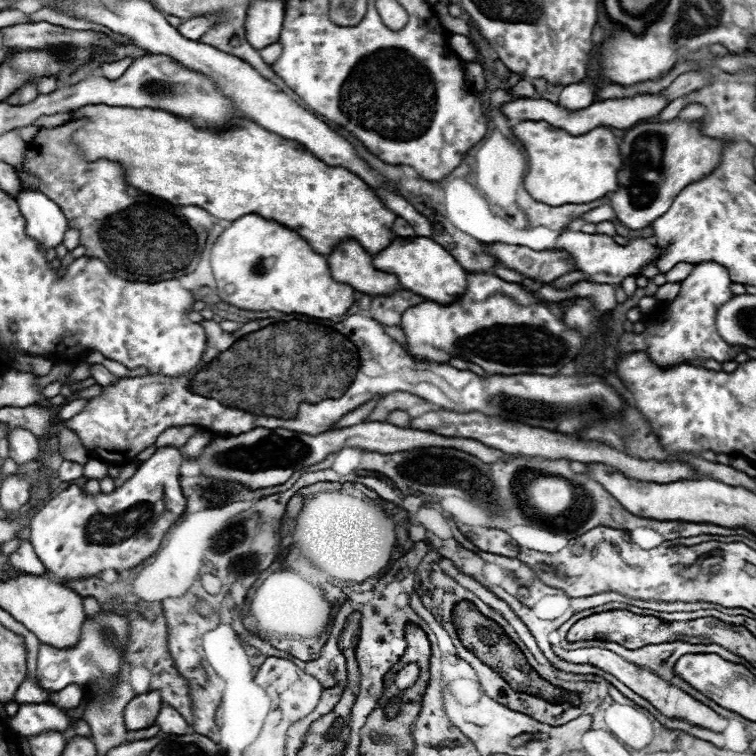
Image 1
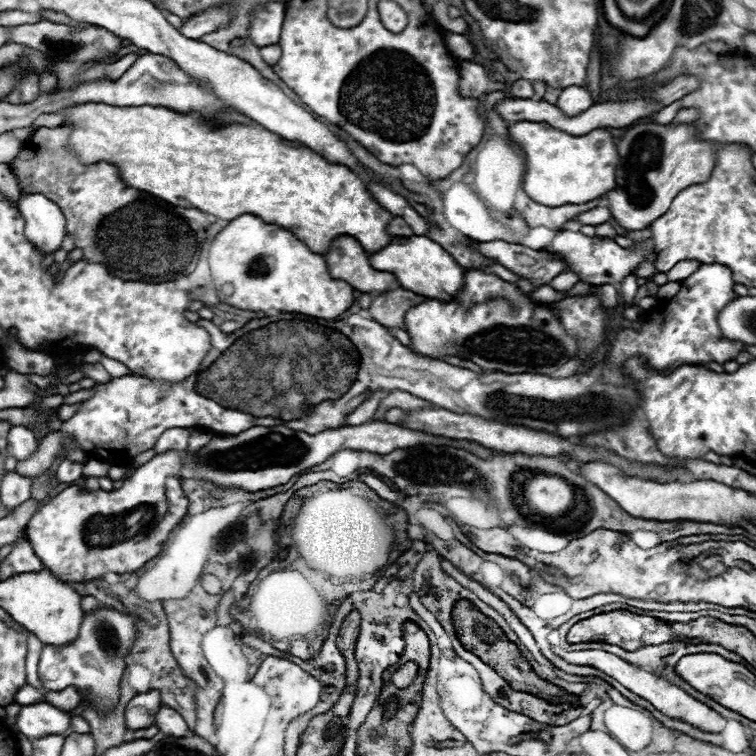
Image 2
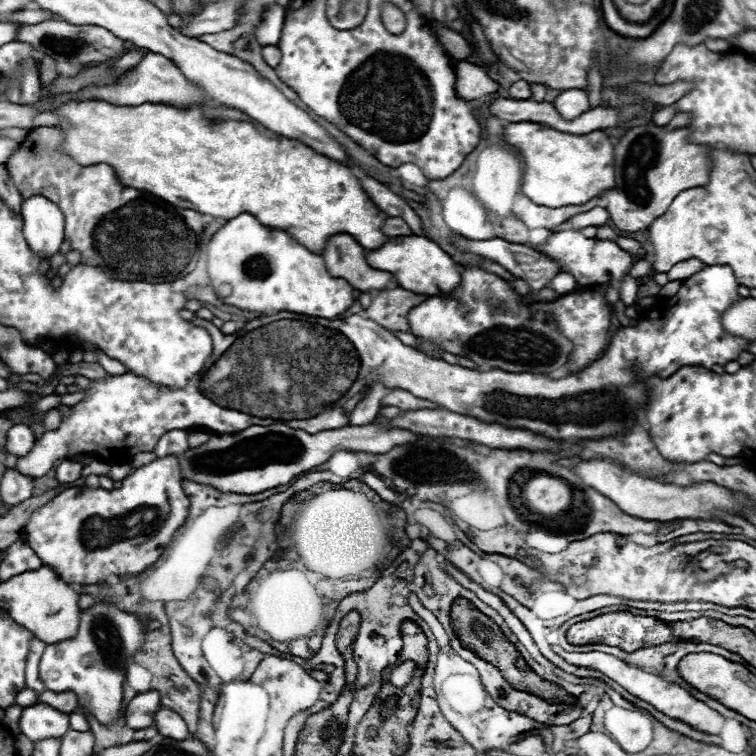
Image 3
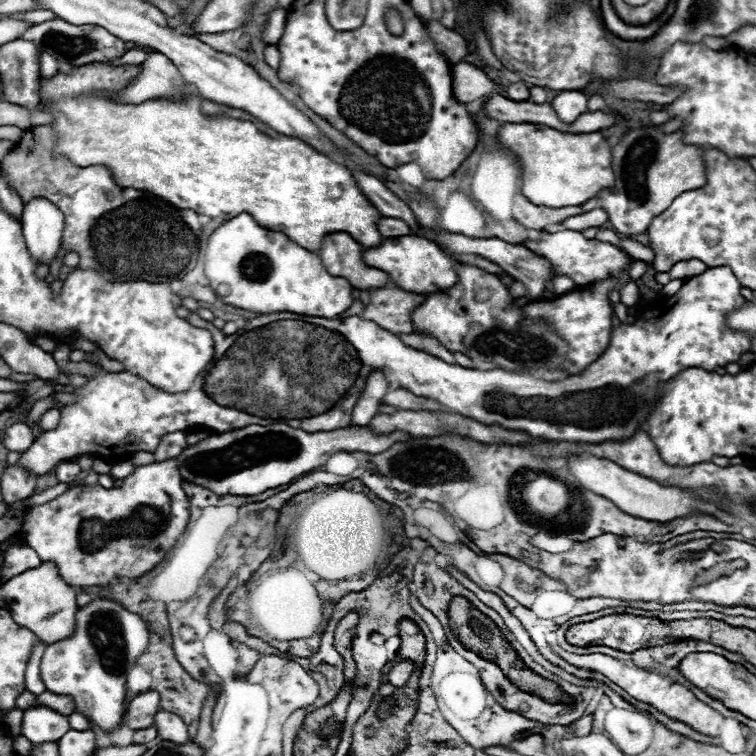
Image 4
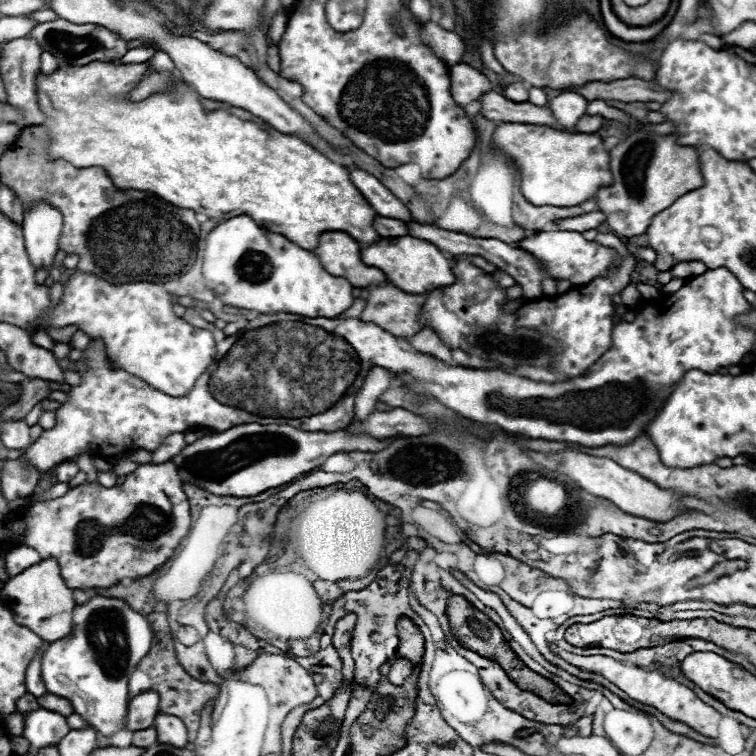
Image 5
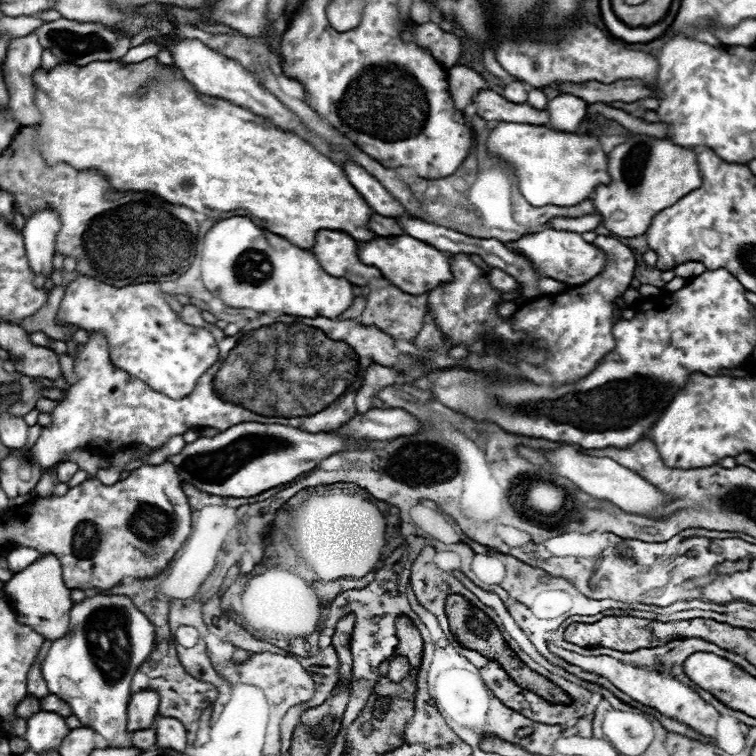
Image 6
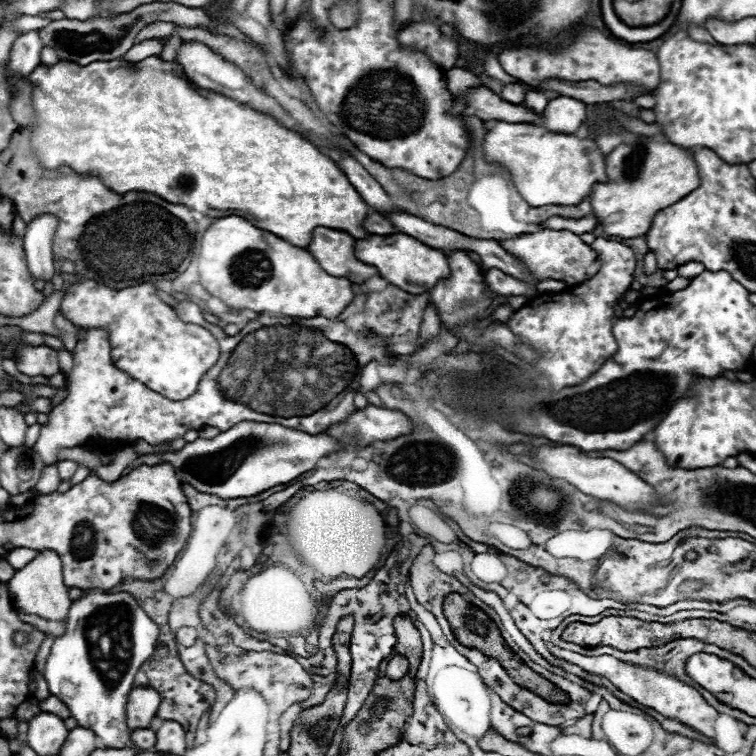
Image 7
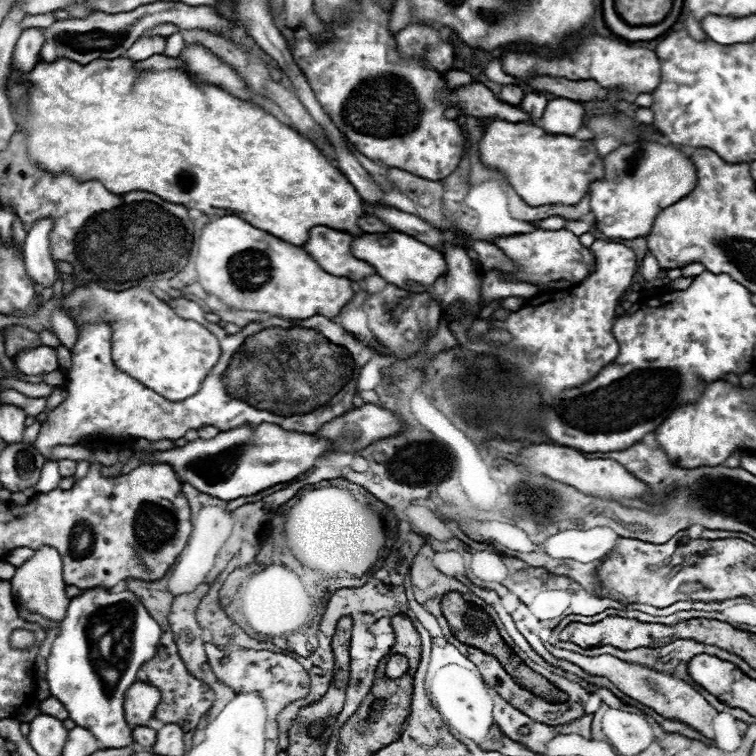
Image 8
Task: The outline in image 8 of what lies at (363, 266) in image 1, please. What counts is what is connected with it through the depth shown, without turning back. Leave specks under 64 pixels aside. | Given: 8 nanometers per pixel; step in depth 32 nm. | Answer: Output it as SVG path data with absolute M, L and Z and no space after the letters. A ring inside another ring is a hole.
M316 226L310 230L310 238L304 250L332 276L344 276L354 282L376 274L374 266L354 258L352 240L348 232Z

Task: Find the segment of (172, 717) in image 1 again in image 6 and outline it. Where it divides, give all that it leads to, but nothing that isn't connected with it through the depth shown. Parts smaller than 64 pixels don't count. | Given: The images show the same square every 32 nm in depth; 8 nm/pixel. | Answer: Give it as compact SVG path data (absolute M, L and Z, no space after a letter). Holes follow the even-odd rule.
M158 716L156 718L156 744L162 748L184 750L186 748L186 728L176 718Z

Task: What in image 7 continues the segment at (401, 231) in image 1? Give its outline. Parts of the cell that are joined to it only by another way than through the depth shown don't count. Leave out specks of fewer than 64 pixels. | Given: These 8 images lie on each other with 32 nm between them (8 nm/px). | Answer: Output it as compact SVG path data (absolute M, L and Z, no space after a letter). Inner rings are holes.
M368 216L364 222L364 228L372 234L396 234L400 232L390 220L386 220L384 216Z

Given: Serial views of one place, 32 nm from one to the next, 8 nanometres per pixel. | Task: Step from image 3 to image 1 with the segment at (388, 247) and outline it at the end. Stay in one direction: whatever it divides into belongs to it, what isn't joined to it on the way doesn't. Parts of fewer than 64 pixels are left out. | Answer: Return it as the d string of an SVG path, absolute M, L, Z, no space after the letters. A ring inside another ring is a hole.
M416 236L416 238L396 238L388 248L374 254L374 266L378 270L386 270L388 274L398 276L404 290L410 290L414 294L422 294L428 300L434 300L438 304L452 304L458 300L468 286L468 272L454 262L454 256L442 250L438 242L432 238Z

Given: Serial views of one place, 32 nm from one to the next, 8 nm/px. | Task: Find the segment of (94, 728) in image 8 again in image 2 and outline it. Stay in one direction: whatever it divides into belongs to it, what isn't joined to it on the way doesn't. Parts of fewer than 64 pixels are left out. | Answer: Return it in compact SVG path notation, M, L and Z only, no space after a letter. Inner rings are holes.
M96 610L94 614L84 614L82 624L80 624L80 634L76 638L76 642L66 644L66 646L44 646L40 660L38 660L38 678L44 686L44 690L64 690L66 686L76 686L82 694L82 702L86 704L94 704L100 710L112 706L118 702L118 684L124 672L124 656L128 654L132 640L134 638L134 622L130 616L120 614L116 610Z

